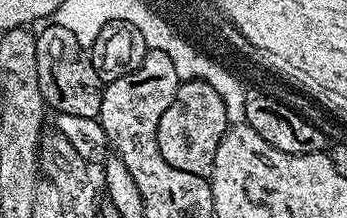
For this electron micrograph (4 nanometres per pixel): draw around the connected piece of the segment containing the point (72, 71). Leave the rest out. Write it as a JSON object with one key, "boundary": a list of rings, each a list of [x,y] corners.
{"boundary":[[[49,22],[42,32],[36,33],[37,45],[35,46],[35,62],[39,62],[39,90],[46,105],[54,113],[79,114],[79,118],[98,119],[101,115],[101,94],[103,82],[93,65],[93,59],[89,56],[87,48],[79,44],[78,38],[54,22]]]}

